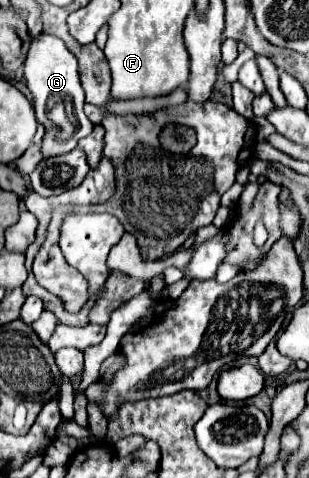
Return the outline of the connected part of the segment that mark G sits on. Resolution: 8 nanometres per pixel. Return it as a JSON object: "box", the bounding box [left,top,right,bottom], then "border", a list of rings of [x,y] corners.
{"box":[25,33,93,157],"border":[[[41,33],[31,41],[29,55],[25,61],[25,81],[35,101],[37,121],[45,127],[41,147],[43,157],[55,157],[75,149],[79,139],[87,137],[93,129],[93,123],[83,113],[85,93],[79,81],[79,67],[75,55],[69,53],[61,39]]]}

